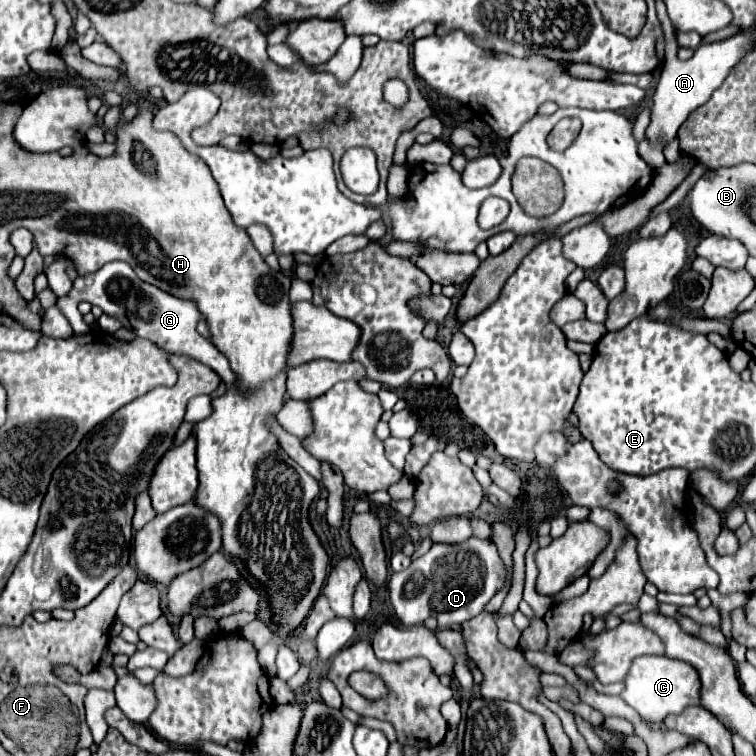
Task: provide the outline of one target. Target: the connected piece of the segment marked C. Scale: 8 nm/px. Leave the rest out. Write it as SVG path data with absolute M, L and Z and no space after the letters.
M639 656L631 662L619 698L625 700L625 704L631 706L647 724L659 724L669 714L681 714L685 706L699 706L697 690L697 672L689 664L665 656Z

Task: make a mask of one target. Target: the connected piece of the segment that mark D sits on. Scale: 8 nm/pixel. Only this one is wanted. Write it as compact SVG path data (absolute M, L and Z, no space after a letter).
M469 538L469 542L461 542L457 546L433 544L431 550L427 554L423 554L421 558L413 560L413 564L407 570L395 572L391 576L389 596L391 596L395 616L403 628L421 626L427 618L433 616L433 618L437 618L439 628L455 628L457 630L463 622L475 618L483 610L483 606L501 590L503 584L505 584L505 568L497 554L495 544L479 540L479 538Z

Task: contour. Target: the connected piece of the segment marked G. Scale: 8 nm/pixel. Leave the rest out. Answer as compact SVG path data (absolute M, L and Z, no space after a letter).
M109 262L95 274L78 276L73 281L68 295L58 299L57 305L68 319L76 335L89 332L89 326L84 322L83 315L78 310L80 302L89 302L93 306L99 306L105 314L121 318L125 322L125 326L131 326L139 338L151 340L165 352L171 352L177 356L189 356L189 358L209 366L223 378L223 382L227 386L229 386L229 382L233 382L233 374L229 370L229 362L225 360L225 356L217 350L210 339L197 334L197 330L195 330L195 326L197 326L195 302L175 298L175 296L139 280L129 264Z

